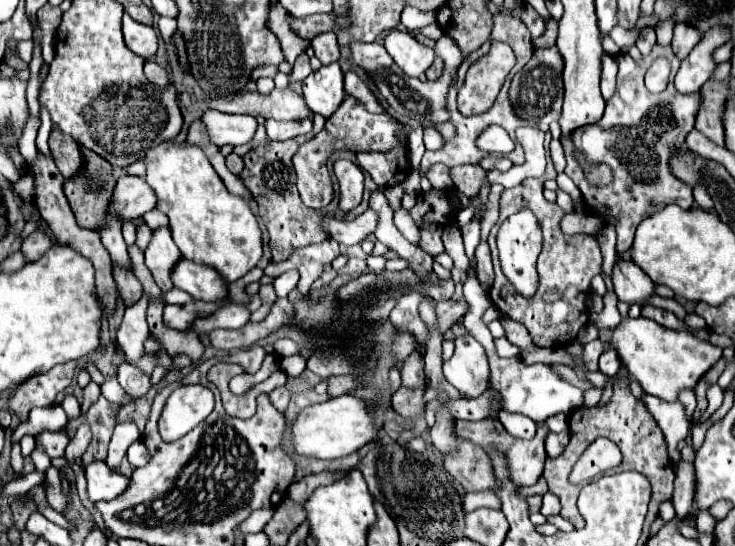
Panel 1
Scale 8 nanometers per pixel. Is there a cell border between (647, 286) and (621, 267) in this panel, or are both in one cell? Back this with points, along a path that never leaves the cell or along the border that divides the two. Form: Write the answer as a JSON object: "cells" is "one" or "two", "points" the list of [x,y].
{"cells":"one","points":[[634,277]]}

